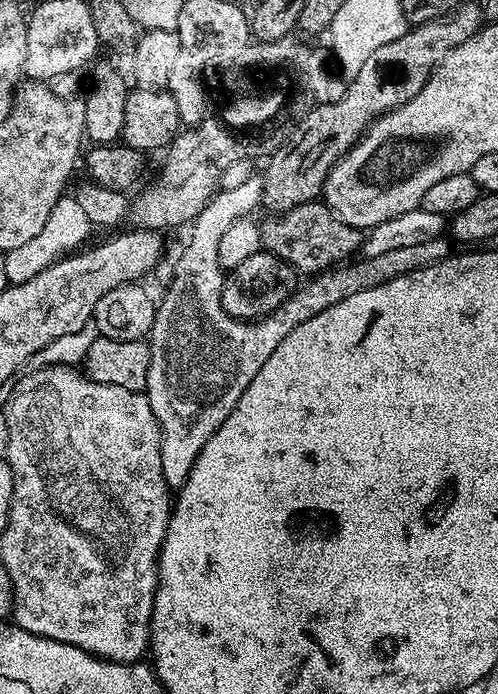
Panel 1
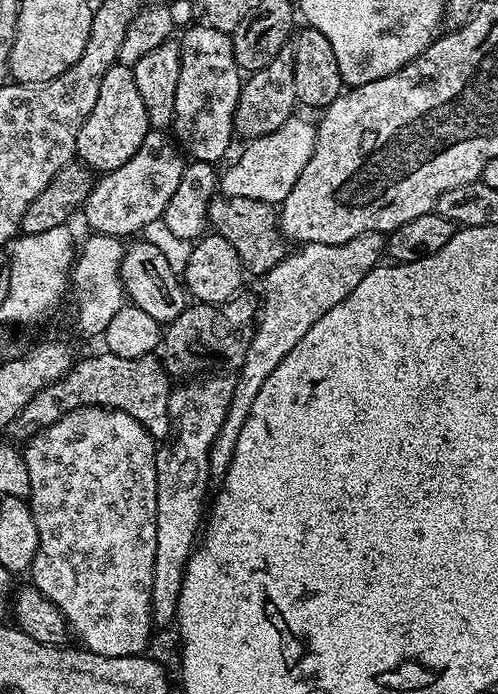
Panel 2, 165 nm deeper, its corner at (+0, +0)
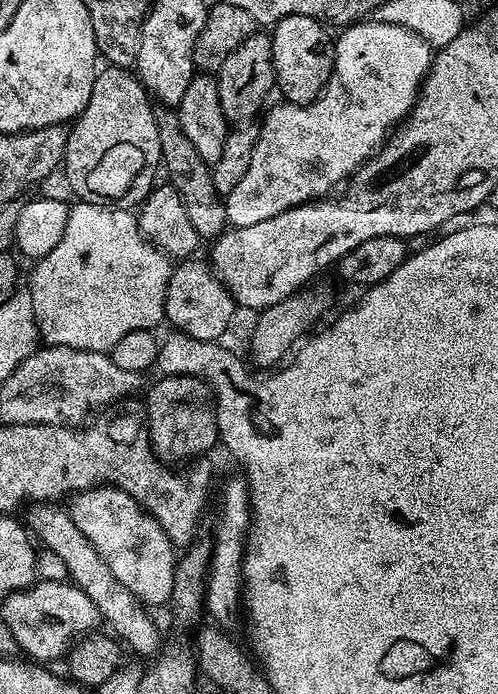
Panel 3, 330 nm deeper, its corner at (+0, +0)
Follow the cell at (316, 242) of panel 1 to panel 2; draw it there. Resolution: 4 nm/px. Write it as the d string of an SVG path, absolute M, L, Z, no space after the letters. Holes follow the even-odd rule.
M213 198L208 203L207 223L217 236L226 238L234 250L238 250L238 258L245 269L256 278L263 277L286 255L286 241L280 231L278 212L266 200L254 198Z

